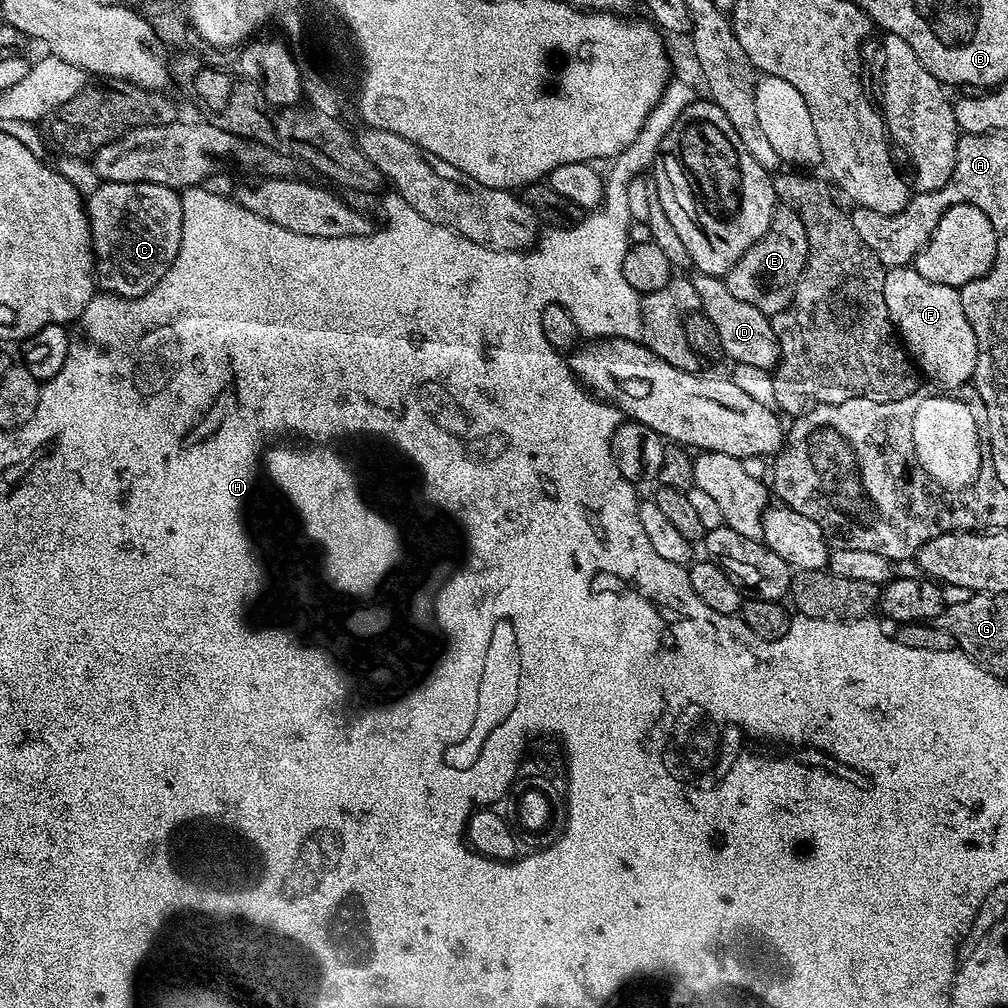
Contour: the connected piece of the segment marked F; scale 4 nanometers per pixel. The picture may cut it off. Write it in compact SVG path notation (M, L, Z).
M912 266L890 268L884 273L884 301L888 317L892 319L903 347L914 357L915 367L923 375L925 372L930 379L937 380L938 383L945 384L953 390L965 387L975 377L978 346L974 330L970 330L970 322L962 310L960 293L957 289L922 278Z

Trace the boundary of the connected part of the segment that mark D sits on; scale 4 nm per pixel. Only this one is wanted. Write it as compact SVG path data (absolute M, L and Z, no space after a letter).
M700 274L695 278L694 288L702 306L700 310L716 333L719 351L721 353L724 351L736 364L775 369L776 362L780 358L780 344L772 329L771 319L754 306L735 298L721 277Z

